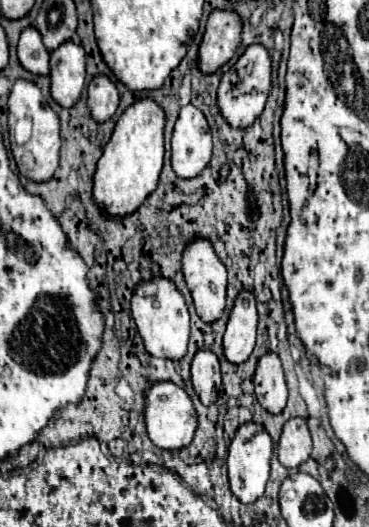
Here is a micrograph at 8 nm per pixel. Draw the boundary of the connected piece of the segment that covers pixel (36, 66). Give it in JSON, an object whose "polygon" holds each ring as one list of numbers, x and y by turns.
{"polygon":[[28,26,20,34,18,42,18,58,22,66,32,72,32,74,48,74,50,70,50,52,42,44,42,34,34,28]]}

